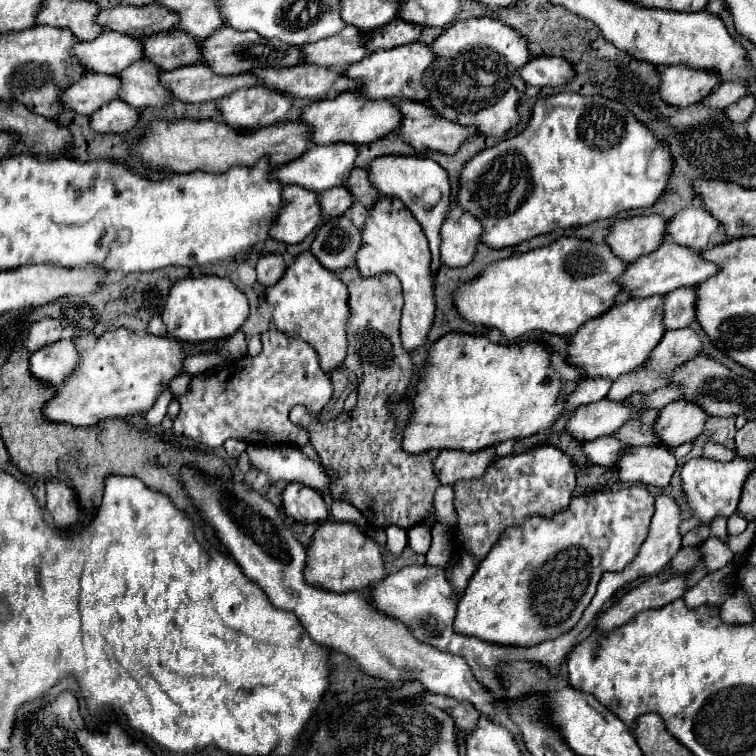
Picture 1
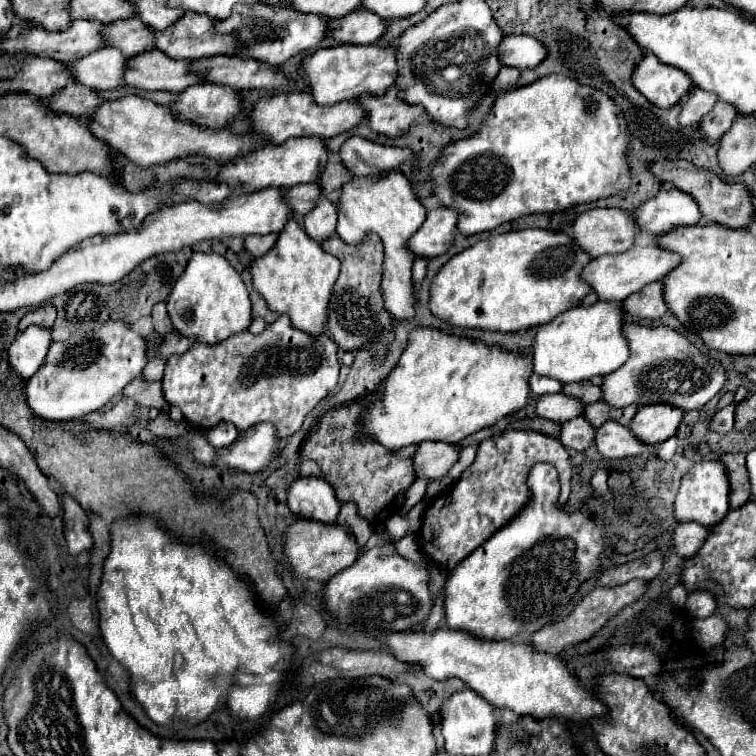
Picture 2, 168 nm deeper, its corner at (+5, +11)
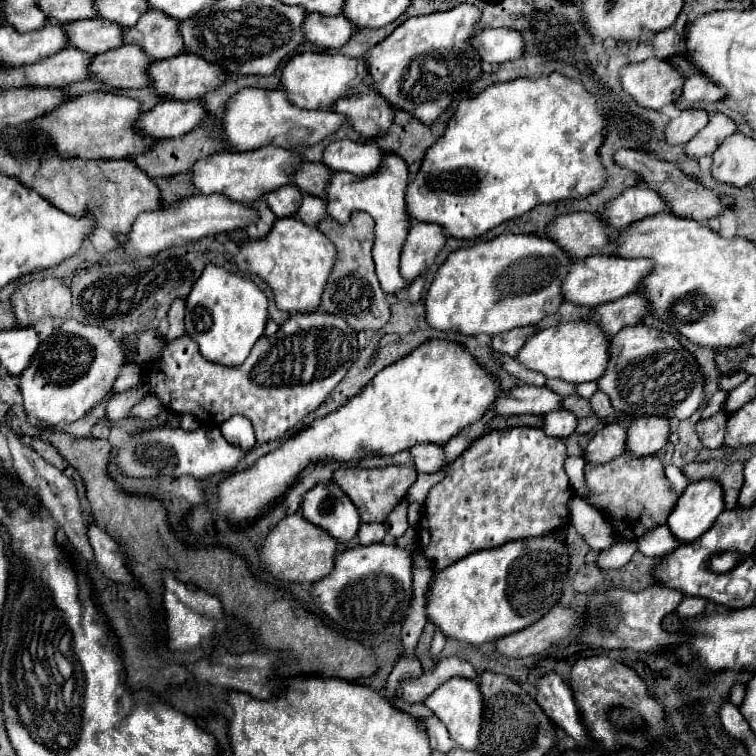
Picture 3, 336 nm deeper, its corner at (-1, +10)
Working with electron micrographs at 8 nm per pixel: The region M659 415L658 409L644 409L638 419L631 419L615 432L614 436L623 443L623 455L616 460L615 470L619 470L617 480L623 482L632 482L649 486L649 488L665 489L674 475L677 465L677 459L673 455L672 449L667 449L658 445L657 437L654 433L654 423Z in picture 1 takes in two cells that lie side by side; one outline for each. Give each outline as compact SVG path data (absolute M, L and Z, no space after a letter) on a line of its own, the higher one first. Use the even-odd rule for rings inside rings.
M644 409L638 419L631 419L615 432L614 436L626 446L642 447L658 445L654 433L654 423L659 415L658 409Z
M624 445L623 455L616 460L617 480L665 489L674 475L677 459L672 449L662 445L632 447Z

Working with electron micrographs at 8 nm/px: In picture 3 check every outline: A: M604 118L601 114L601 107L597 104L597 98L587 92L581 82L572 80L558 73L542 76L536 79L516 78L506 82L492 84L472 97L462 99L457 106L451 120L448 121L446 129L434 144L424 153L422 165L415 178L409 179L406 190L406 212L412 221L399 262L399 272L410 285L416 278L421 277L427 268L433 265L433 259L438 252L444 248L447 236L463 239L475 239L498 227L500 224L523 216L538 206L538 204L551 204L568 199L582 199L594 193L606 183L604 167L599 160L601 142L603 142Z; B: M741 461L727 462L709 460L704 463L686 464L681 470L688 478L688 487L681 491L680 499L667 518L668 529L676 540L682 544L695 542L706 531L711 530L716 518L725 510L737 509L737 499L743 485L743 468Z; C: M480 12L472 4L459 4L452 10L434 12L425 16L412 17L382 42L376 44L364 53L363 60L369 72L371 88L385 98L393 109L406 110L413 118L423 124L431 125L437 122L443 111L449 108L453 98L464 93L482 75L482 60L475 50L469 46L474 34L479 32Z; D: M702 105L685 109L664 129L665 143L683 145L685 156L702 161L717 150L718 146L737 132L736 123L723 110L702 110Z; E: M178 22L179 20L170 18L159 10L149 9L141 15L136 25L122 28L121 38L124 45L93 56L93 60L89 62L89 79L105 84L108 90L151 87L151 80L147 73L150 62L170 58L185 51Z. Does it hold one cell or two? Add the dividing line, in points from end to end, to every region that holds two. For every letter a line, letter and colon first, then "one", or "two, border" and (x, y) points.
A: two, border (412, 222), (417, 220), (436, 223), (448, 235)
B: two, border (689, 482), (703, 478), (712, 479), (720, 487), (725, 509)
C: one
D: two, border (710, 112), (705, 125), (683, 145)
E: two, border (124, 45), (137, 45), (153, 60)

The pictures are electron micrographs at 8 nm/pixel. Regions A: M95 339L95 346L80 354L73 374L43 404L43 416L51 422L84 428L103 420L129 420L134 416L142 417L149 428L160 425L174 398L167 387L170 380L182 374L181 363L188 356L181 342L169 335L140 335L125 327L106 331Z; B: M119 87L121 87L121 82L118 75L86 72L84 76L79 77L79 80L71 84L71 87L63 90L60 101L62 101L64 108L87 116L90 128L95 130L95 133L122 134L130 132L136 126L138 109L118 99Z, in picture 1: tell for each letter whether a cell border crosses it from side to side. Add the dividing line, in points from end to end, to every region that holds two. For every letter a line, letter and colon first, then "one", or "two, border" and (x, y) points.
A: two, border (167, 389), (154, 400), (142, 417)
B: two, border (117, 99), (111, 99), (104, 103), (90, 117)

